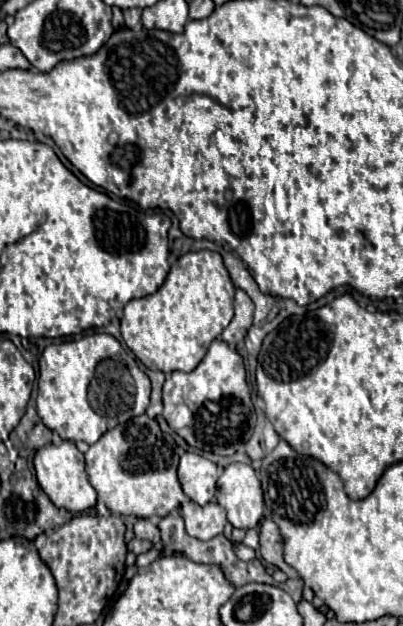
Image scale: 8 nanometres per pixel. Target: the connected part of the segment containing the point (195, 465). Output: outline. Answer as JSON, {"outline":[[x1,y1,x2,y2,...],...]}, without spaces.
{"outline":[[184,453,178,465,178,479,184,493,192,501,196,501,198,505,206,505,214,499,216,493,218,467,196,453]]}

